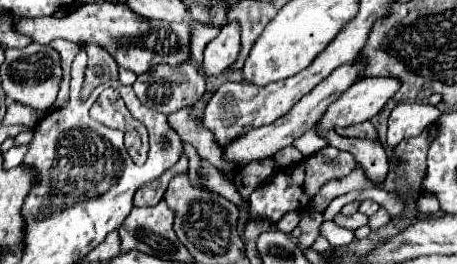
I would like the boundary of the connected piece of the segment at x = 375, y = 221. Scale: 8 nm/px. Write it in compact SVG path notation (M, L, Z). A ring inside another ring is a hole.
M380 208L376 214L372 214L370 218L368 218L368 226L372 228L372 230L376 230L376 228L380 228L380 226L384 226L384 224L388 224L390 222L390 214L384 210L384 208Z

